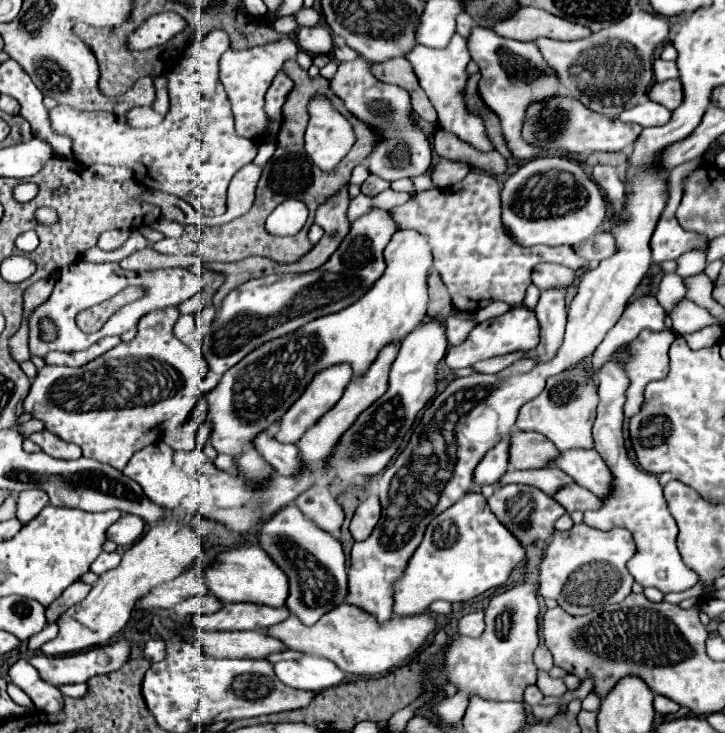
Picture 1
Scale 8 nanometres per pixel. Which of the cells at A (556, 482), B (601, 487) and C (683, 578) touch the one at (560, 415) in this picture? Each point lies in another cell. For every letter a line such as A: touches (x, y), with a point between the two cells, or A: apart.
A: apart
B: touches (576, 448)
C: touches (595, 414)

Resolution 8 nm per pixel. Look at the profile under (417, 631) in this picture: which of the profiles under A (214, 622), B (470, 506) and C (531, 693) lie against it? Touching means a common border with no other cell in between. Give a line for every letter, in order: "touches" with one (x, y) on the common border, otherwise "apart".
A: touches (275, 623)
B: touches (410, 615)
C: apart

